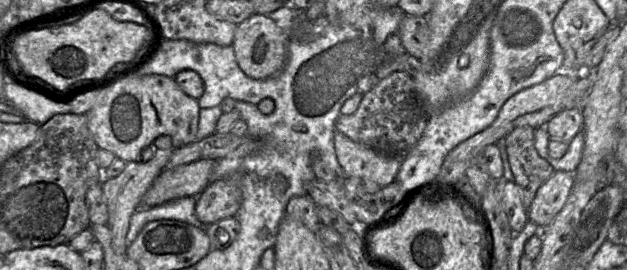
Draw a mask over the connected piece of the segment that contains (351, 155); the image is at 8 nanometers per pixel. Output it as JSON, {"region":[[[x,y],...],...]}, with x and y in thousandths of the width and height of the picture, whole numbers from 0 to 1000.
{"region":[[[534,481],[534,556],[550,656],[592,667],[612,693],[632,670],[641,589],[617,578],[600,556],[565,526]]]}

